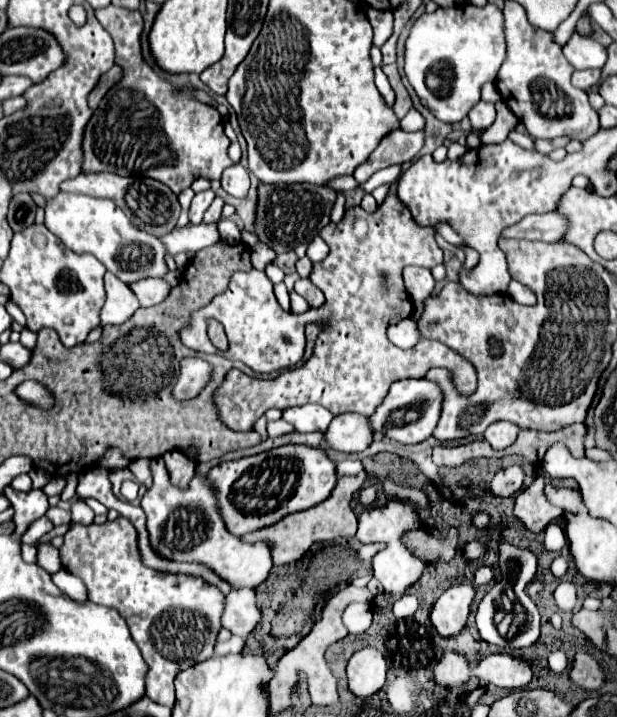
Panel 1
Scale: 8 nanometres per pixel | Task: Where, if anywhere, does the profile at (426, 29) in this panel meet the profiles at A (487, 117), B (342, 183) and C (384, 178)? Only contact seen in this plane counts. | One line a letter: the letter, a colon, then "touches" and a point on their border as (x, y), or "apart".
A: touches (472, 107)
B: apart
C: apart

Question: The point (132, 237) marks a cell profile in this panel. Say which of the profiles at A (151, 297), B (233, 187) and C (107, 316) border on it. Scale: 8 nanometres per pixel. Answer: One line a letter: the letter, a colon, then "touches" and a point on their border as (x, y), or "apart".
A: touches (144, 277)
B: apart
C: touches (118, 277)

